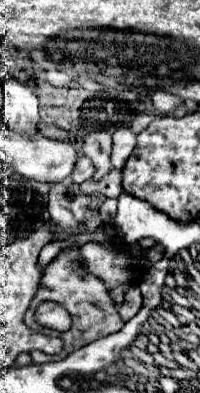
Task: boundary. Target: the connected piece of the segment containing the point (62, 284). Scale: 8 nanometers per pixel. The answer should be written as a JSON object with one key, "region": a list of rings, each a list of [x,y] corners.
{"region":[[[72,246],[72,248],[64,248],[44,270],[42,274],[42,284],[34,296],[34,300],[30,302],[30,308],[26,312],[26,318],[34,318],[34,310],[40,302],[44,300],[54,300],[64,304],[64,308],[70,312],[72,316],[72,328],[68,332],[62,334],[64,340],[64,350],[60,352],[60,358],[66,358],[72,350],[86,346],[98,338],[104,338],[108,334],[118,332],[124,322],[118,316],[116,304],[112,302],[112,298],[108,296],[108,288],[98,280],[98,276],[90,276],[90,272],[86,272],[86,268],[82,268],[82,260],[78,256],[80,248]]]}

